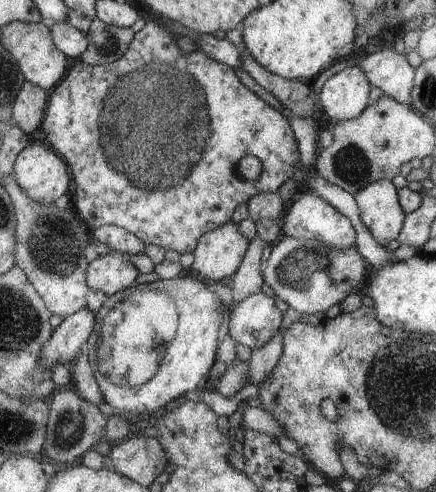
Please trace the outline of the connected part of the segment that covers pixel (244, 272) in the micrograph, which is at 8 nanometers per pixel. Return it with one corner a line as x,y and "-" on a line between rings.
257,235
249,241
246,255
232,276
233,306
240,304
244,298
248,298
257,291
261,291
262,284
264,284
261,274
261,258
266,246
266,242
260,240

